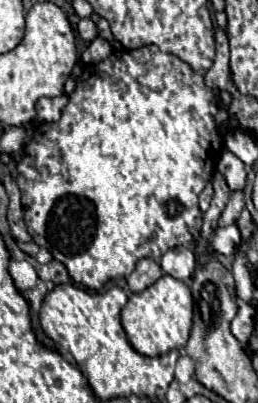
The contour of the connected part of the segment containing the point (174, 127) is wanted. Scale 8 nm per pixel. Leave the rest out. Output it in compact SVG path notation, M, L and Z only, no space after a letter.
M145 45L133 51L115 51L105 61L97 65L89 65L85 73L77 79L75 91L69 95L69 101L61 113L61 119L57 123L41 125L33 139L25 145L19 163L17 163L17 185L21 189L23 199L23 211L25 211L25 225L29 235L39 247L45 247L57 261L61 261L71 279L79 285L85 285L87 289L101 289L109 279L127 277L139 259L151 257L159 261L159 257L171 249L171 247L195 247L195 241L199 237L201 229L201 211L197 197L203 191L203 187L211 181L217 161L223 151L223 135L217 129L215 115L219 111L219 99L203 83L203 75L195 73L187 63L183 63L179 57L171 53L163 53L157 45Z

